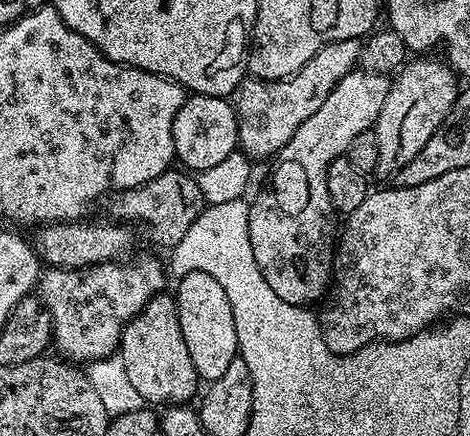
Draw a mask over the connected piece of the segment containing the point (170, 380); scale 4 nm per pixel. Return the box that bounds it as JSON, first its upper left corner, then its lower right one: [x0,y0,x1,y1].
[118,294,202,405]

